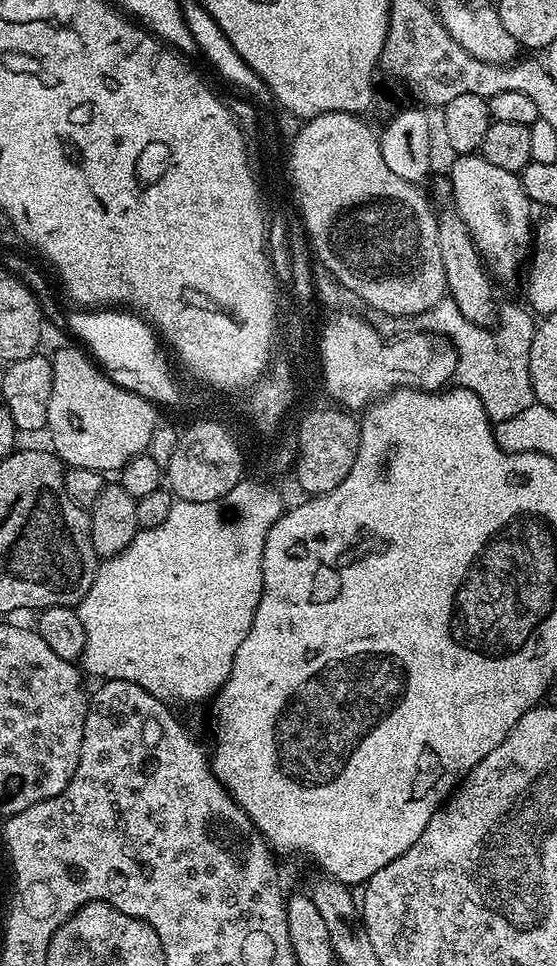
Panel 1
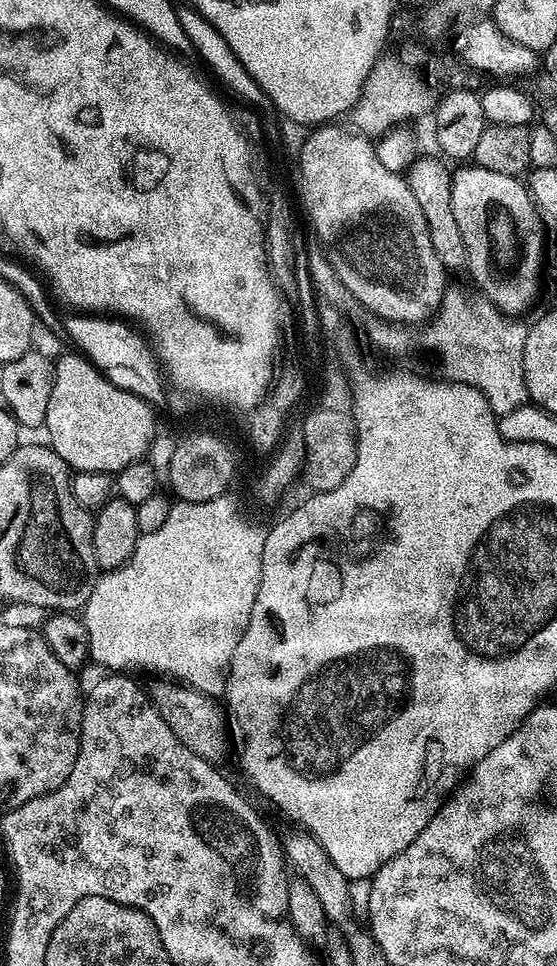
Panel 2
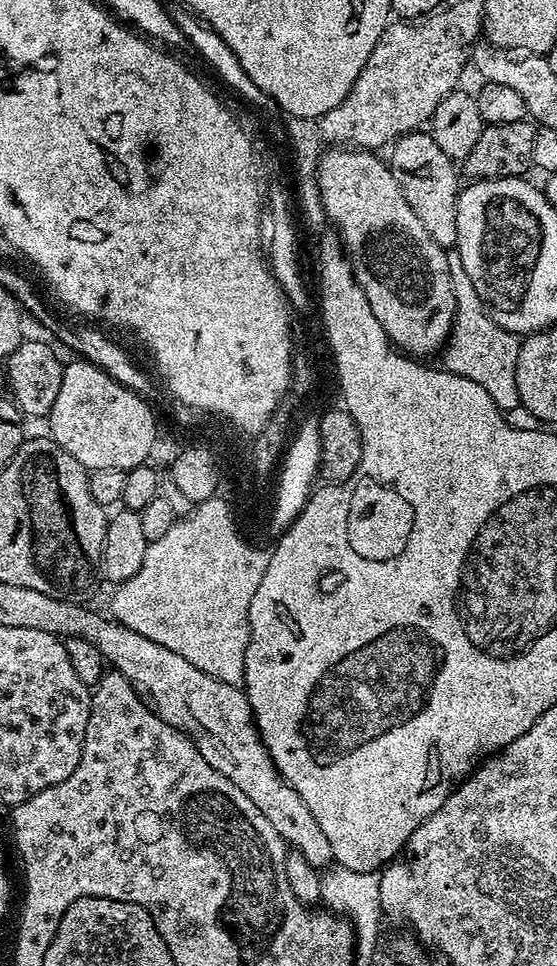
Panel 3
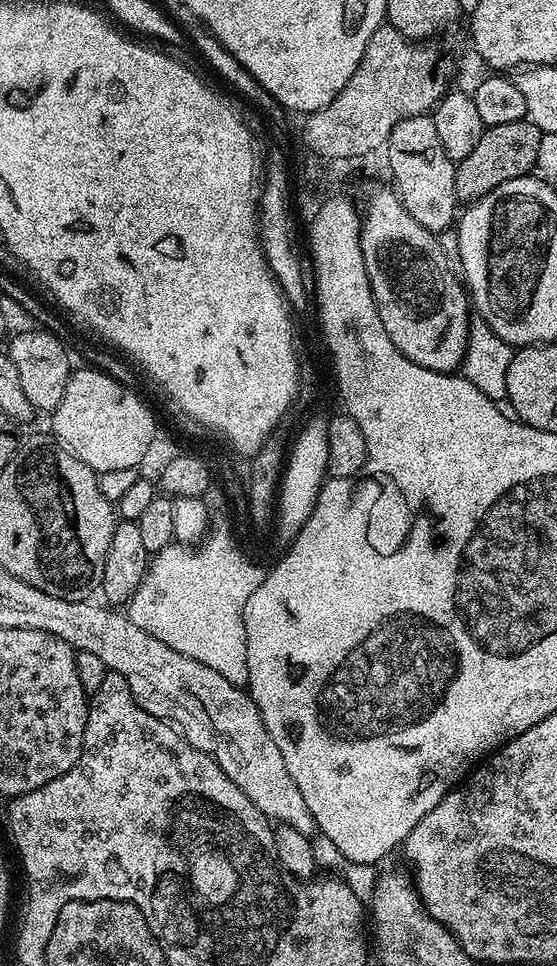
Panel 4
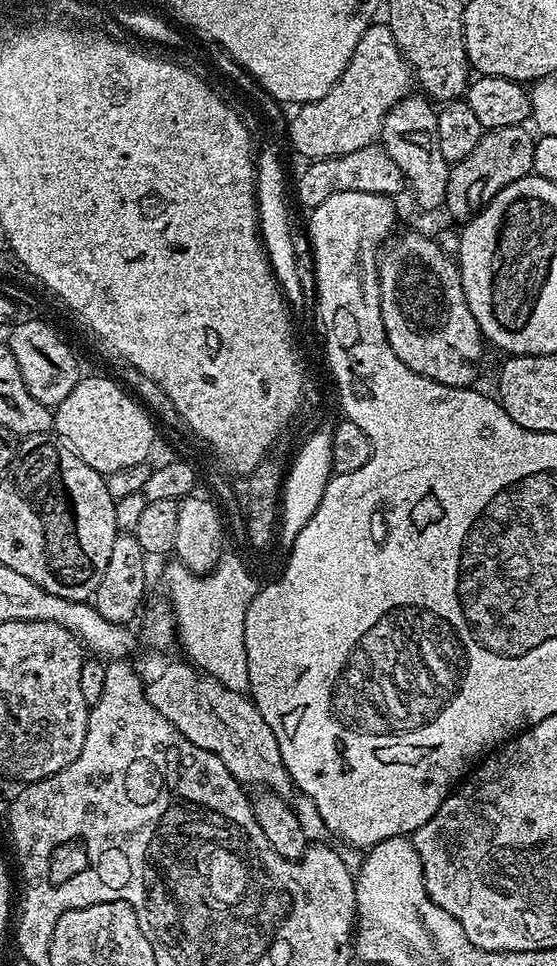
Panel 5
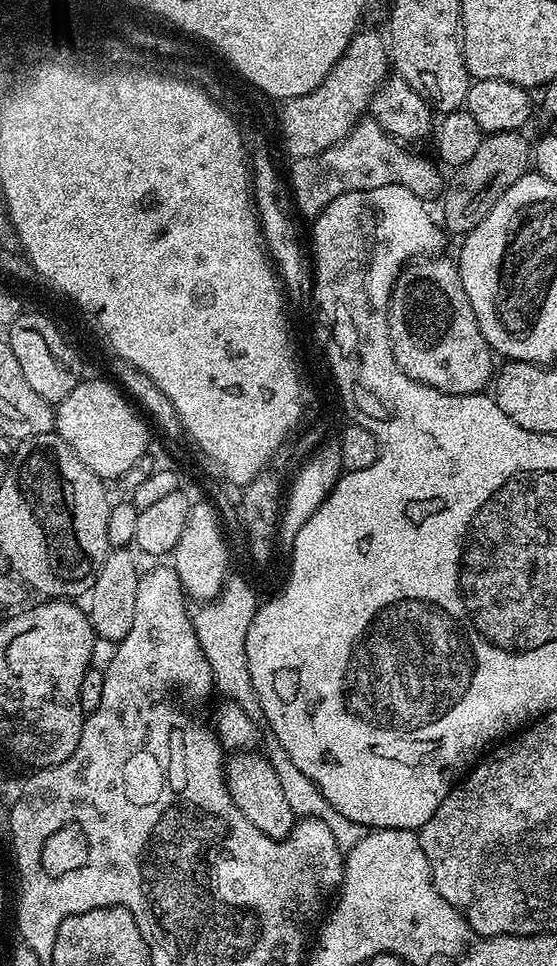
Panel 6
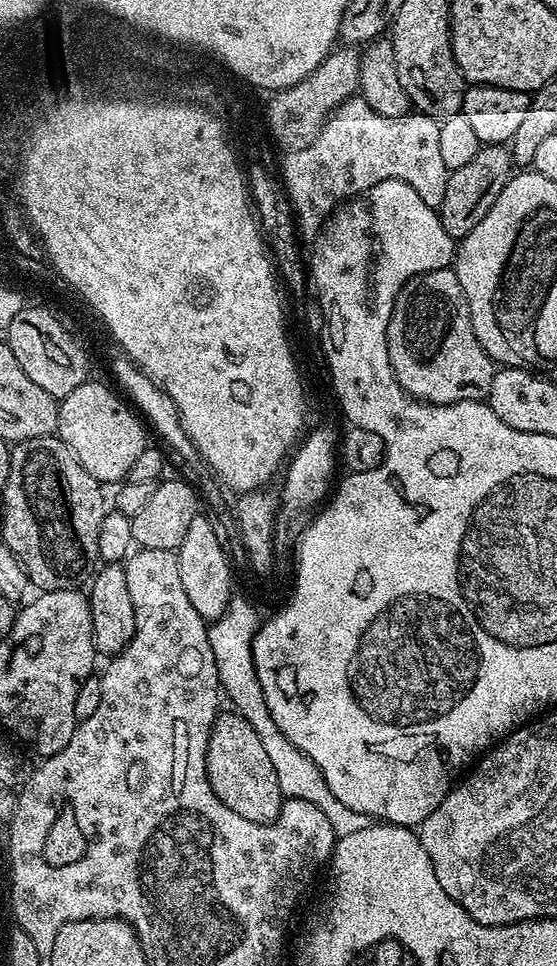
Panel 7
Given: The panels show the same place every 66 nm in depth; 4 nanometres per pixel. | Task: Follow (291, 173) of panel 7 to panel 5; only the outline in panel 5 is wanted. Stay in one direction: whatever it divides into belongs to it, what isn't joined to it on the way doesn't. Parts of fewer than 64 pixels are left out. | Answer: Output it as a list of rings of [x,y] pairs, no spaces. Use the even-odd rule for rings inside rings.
[[[383,146],[354,150],[354,154],[332,156],[329,160],[313,160],[299,173],[295,183],[299,187],[295,195],[301,199],[303,207],[308,210],[316,208],[318,202],[326,202],[330,194],[342,190],[355,192],[375,190],[383,196],[395,197],[396,192],[405,191],[406,188],[406,181],[398,162],[390,158],[390,154]]]

